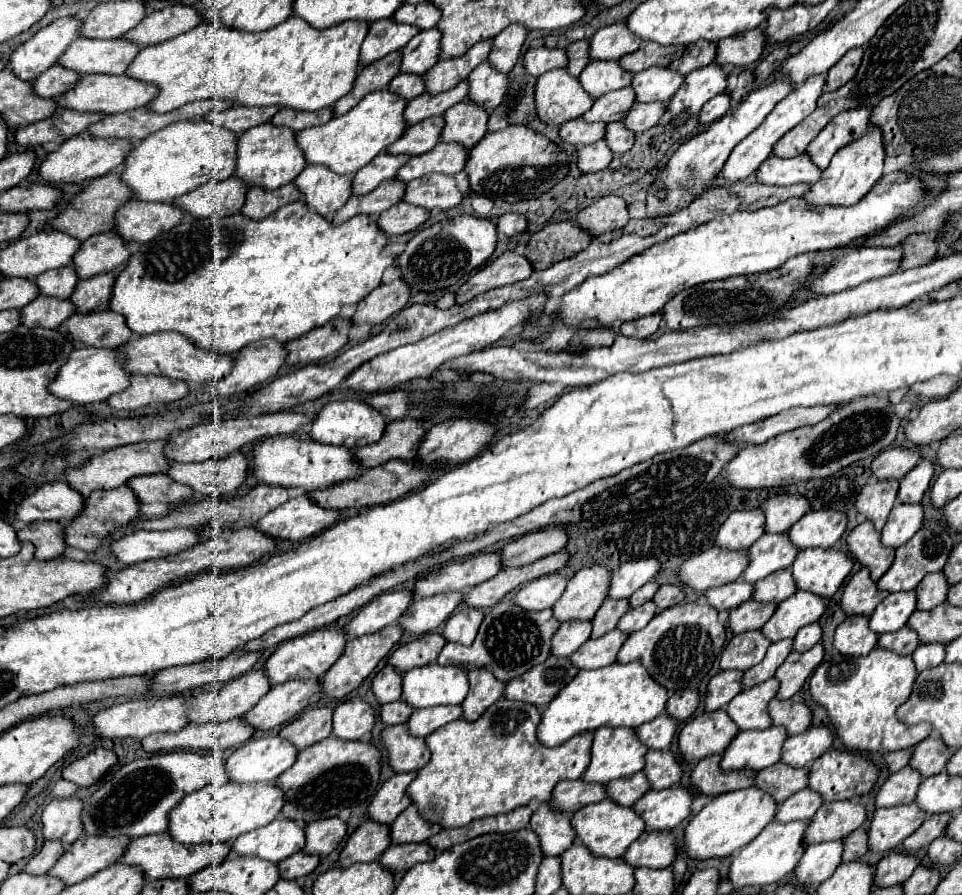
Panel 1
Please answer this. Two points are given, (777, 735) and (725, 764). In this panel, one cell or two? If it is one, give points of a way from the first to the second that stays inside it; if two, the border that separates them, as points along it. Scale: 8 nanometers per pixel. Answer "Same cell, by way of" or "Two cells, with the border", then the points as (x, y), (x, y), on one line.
Same cell, by way of (760, 740), (757, 752)

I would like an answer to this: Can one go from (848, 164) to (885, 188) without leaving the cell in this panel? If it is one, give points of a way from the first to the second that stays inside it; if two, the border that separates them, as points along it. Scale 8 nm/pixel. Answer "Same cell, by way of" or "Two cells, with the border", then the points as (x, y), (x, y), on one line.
Two cells, with the border (805, 196), (806, 201), (814, 205), (855, 205), (870, 189), (873, 189), (873, 186), (882, 178), (883, 174)

